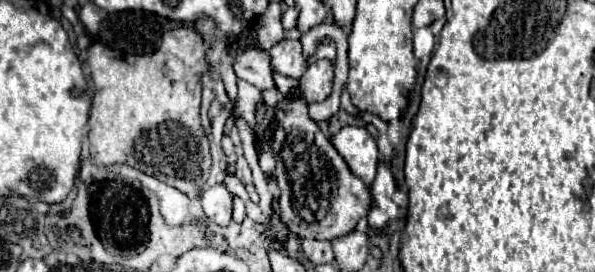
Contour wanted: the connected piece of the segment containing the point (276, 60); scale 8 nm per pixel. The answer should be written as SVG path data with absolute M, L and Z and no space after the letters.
M279 41L275 43L267 55L271 57L271 67L273 71L281 75L291 75L291 77L301 77L307 69L307 61L303 57L301 41Z

